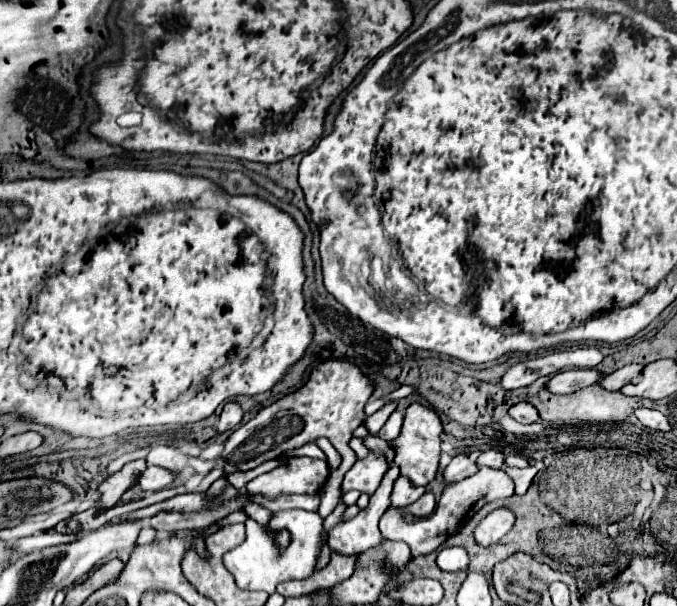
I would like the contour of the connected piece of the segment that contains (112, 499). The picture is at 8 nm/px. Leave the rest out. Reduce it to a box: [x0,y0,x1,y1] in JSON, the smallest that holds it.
[98,460,146,510]

